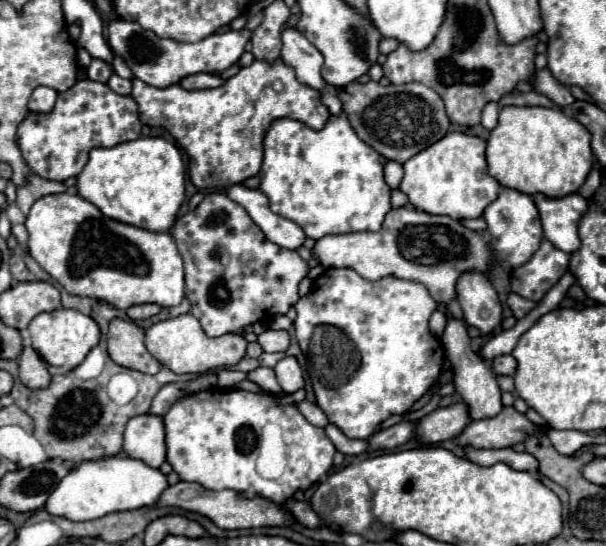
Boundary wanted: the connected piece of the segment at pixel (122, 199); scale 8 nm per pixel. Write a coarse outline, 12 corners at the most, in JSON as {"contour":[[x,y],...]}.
{"contour":[[161,137],[99,147],[77,193],[103,215],[169,231],[185,199]]}

